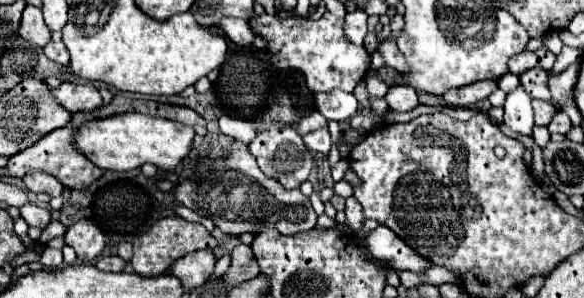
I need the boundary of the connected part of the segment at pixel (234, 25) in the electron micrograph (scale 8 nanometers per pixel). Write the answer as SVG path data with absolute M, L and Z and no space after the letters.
M222 19L222 23L218 23L218 27L236 43L236 45L252 45L256 39L256 33L250 25L250 21L244 19Z

